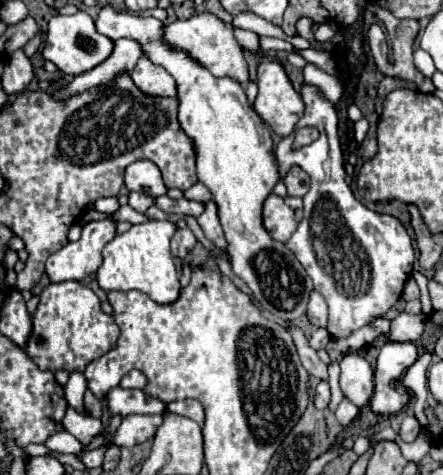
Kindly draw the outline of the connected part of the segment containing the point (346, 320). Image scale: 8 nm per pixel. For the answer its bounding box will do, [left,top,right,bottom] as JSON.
[276,86,416,338]

